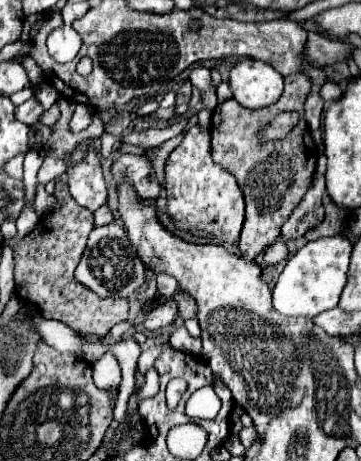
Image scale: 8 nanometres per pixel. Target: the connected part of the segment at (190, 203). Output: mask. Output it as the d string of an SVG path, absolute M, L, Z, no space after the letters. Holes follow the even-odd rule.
M192 126L172 150L166 160L166 212L180 230L204 232L222 242L238 242L244 224L244 196L236 178L226 168L216 166L210 152L210 128L200 130L200 126ZM218 176L226 178L226 182L218 182Z

